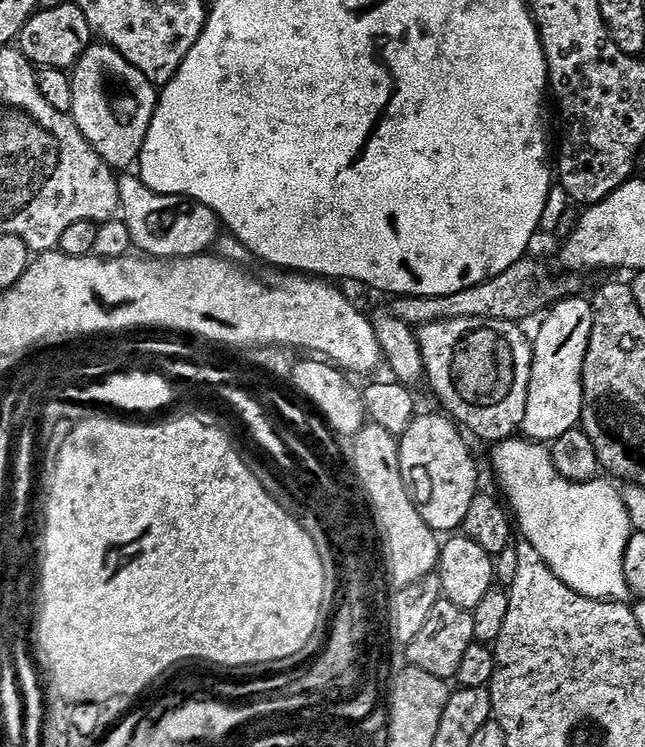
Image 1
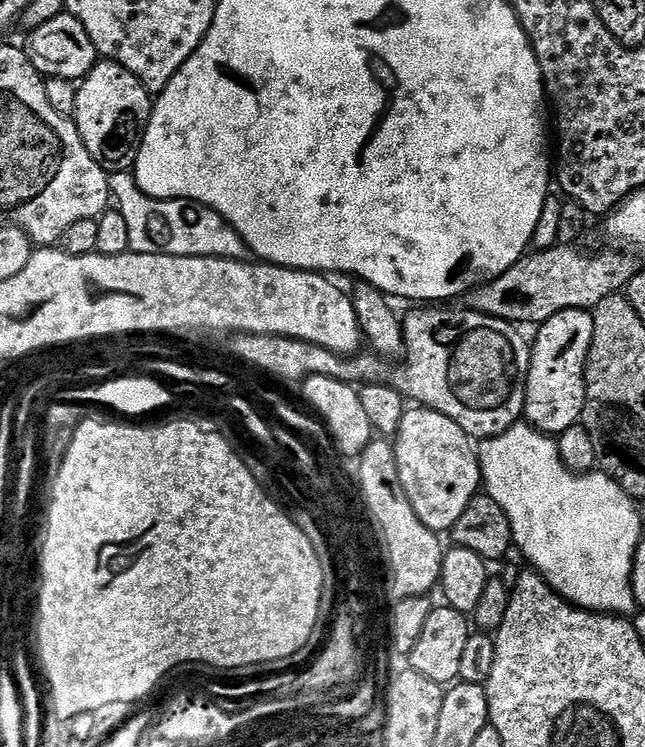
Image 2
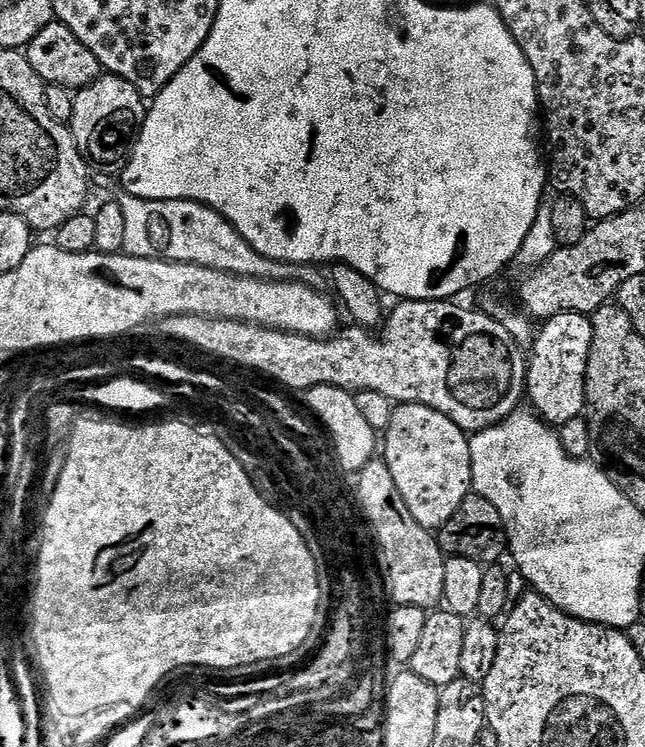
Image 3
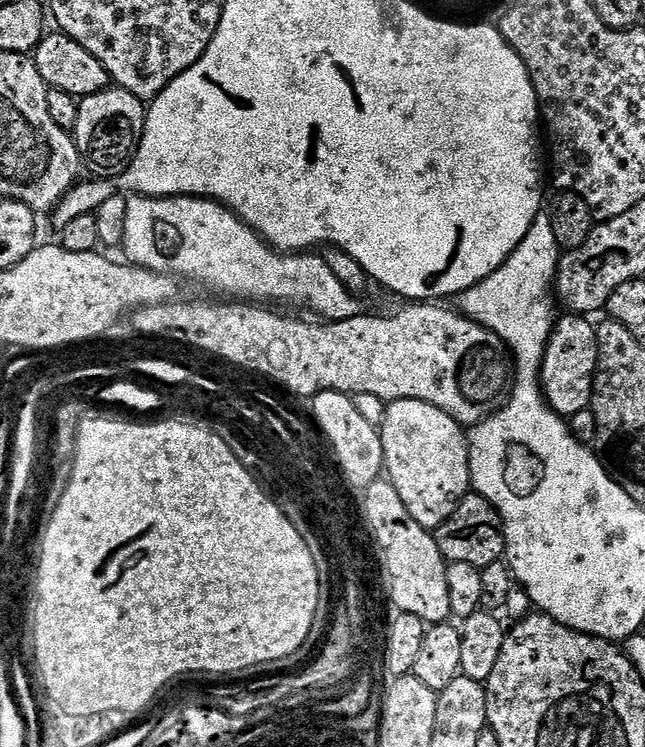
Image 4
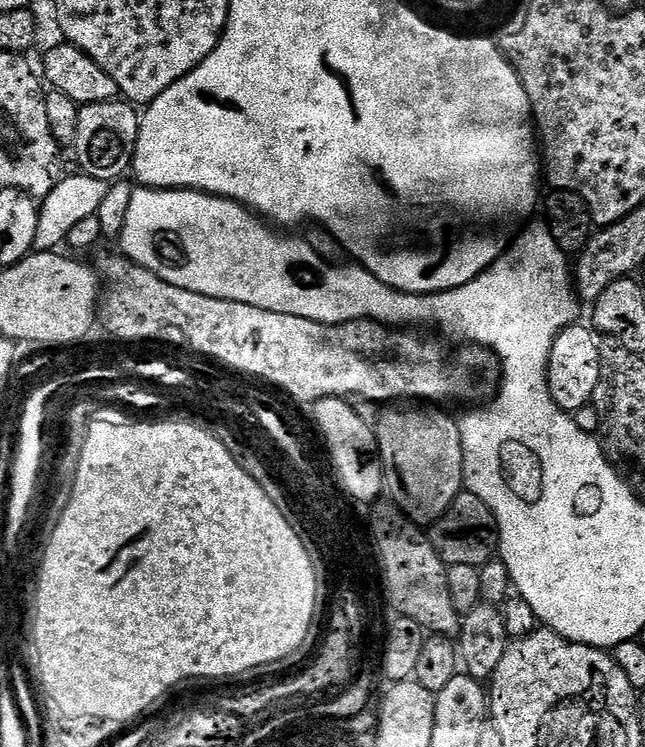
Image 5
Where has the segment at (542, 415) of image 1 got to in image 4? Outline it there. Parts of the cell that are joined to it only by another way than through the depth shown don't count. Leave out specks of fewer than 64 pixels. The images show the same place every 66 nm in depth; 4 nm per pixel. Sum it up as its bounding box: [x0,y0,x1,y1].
[540,314,597,418]

